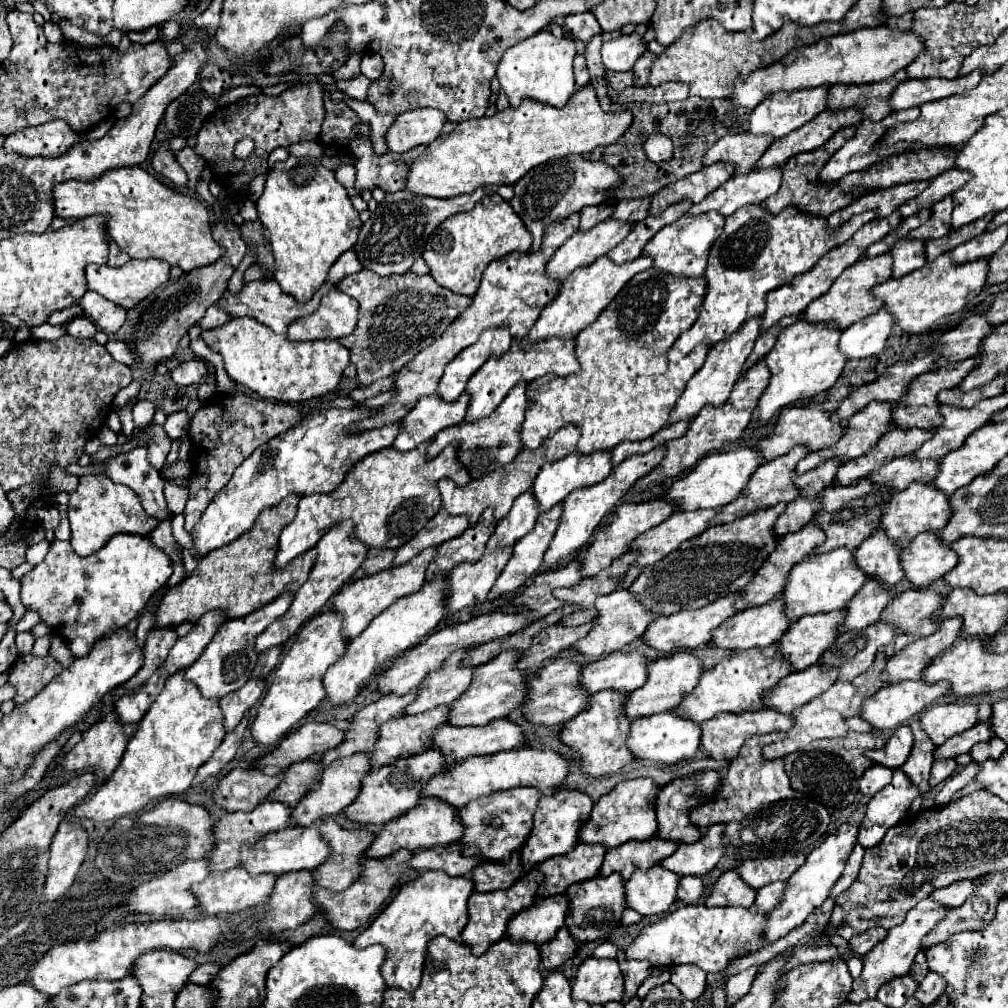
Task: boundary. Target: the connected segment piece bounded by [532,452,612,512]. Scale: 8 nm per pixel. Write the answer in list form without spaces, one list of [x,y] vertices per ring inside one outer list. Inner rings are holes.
[[[572,452],[566,458],[558,460],[558,462],[552,462],[548,466],[544,466],[544,470],[540,470],[540,474],[536,476],[536,480],[532,484],[532,494],[538,500],[540,512],[548,512],[552,506],[560,504],[570,492],[574,492],[578,488],[588,488],[588,486],[598,484],[610,472],[612,472],[610,452],[596,452],[596,454],[590,454],[590,456],[582,456],[582,454]]]

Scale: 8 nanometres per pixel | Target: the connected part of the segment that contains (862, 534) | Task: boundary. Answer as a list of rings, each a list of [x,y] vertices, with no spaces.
[[[870,476],[858,478],[856,482],[852,482],[848,486],[832,484],[832,486],[824,488],[820,492],[820,498],[824,500],[824,508],[822,508],[822,512],[818,512],[814,522],[826,532],[826,542],[824,542],[824,546],[820,546],[816,550],[816,554],[830,552],[830,550],[842,548],[842,546],[848,550],[856,550],[864,538],[868,538],[874,530],[880,528],[880,520],[892,498],[892,492],[894,490],[890,486],[872,482]]]

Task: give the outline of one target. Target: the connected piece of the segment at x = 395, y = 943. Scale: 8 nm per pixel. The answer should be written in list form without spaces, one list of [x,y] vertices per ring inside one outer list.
[[[442,870],[424,872],[416,880],[406,882],[394,900],[376,916],[376,920],[354,940],[358,948],[380,944],[388,956],[382,968],[382,976],[388,986],[414,992],[420,984],[422,966],[428,952],[428,942],[436,936],[460,938],[460,932],[468,924],[466,902],[474,892],[470,878],[452,878]]]

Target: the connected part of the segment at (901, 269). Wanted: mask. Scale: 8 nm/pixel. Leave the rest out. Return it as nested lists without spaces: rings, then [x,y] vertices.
[[[902,238],[890,250],[890,256],[894,260],[892,278],[896,278],[896,280],[926,264],[926,260],[924,260],[924,242],[922,240],[906,240],[906,238]]]

